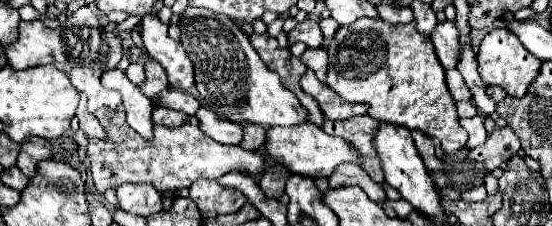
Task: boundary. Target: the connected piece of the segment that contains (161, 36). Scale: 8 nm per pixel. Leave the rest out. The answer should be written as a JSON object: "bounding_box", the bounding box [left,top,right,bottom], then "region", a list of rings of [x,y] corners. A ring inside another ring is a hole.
{"bounding_box":[141,16,195,90],"region":[[[145,16],[141,22],[141,38],[145,44],[145,50],[151,54],[153,60],[157,60],[169,78],[169,84],[173,88],[191,90],[195,86],[193,78],[193,62],[185,54],[181,42],[175,42],[167,34],[167,24],[157,20],[157,16]]]}

